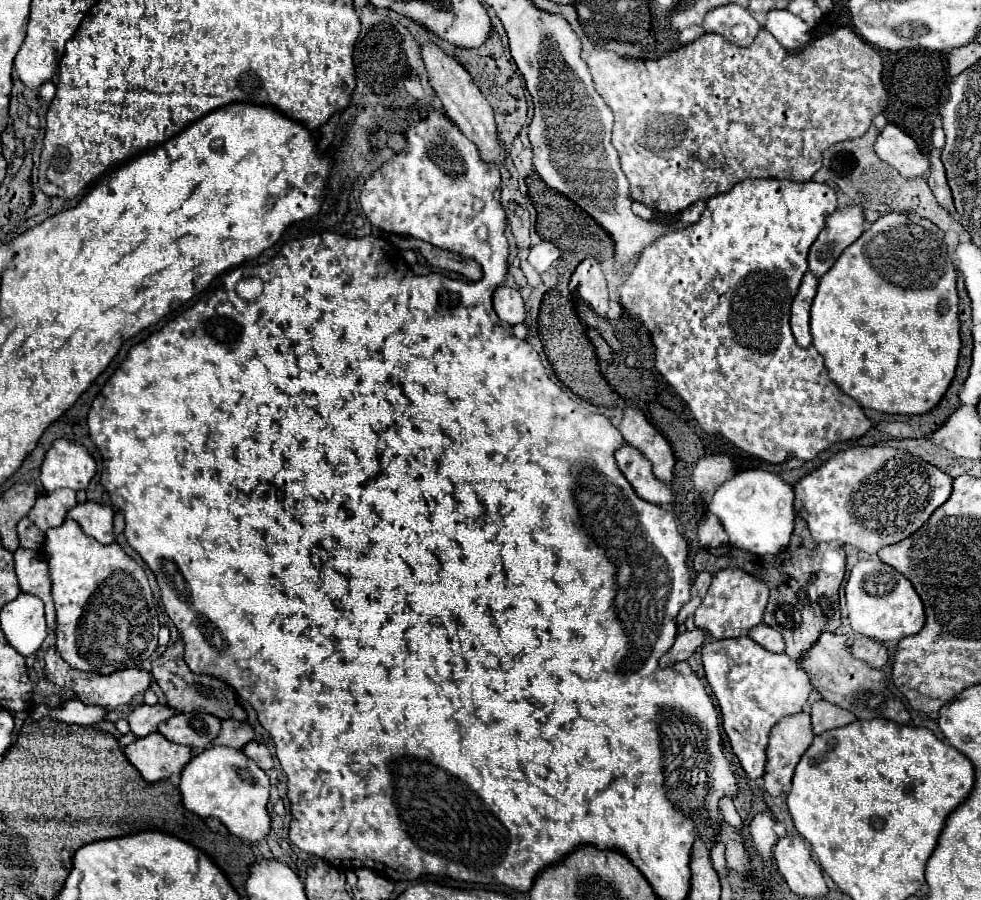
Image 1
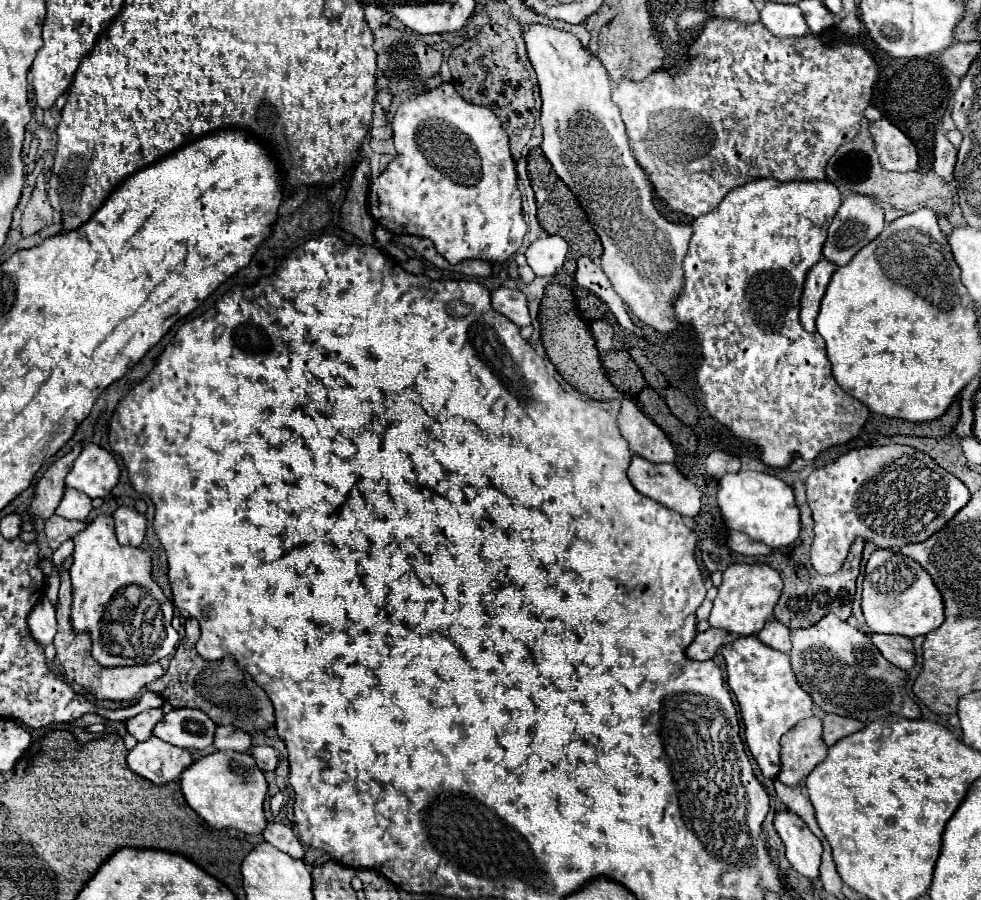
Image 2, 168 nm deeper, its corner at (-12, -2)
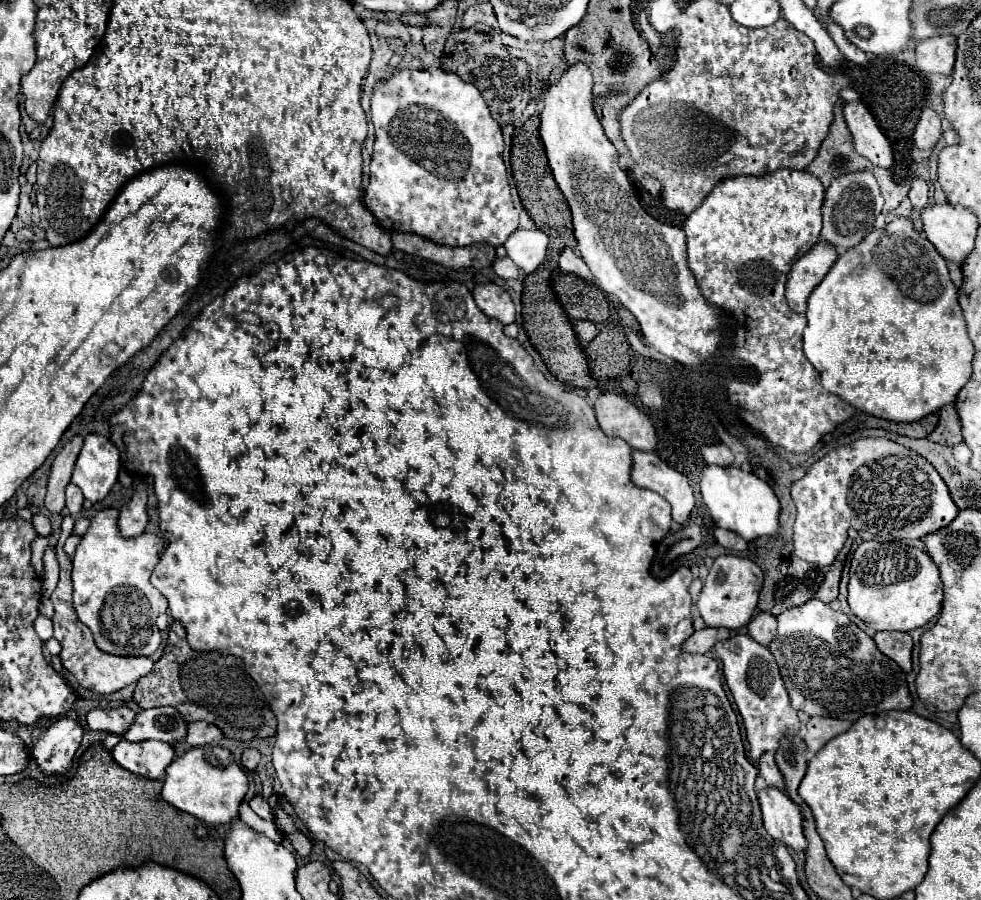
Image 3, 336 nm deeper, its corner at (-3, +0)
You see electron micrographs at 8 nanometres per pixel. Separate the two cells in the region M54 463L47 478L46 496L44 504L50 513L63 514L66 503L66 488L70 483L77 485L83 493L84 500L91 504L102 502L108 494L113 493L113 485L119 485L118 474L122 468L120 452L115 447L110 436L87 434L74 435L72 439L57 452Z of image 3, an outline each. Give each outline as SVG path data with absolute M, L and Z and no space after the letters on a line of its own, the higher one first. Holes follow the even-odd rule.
M87 434L70 483L77 485L84 500L96 504L113 493L113 485L119 485L120 468L120 452L110 436Z
M74 435L72 439L64 445L55 457L47 478L46 496L44 504L50 513L63 514L62 510L66 503L66 488L71 482L75 462L83 450L85 436Z

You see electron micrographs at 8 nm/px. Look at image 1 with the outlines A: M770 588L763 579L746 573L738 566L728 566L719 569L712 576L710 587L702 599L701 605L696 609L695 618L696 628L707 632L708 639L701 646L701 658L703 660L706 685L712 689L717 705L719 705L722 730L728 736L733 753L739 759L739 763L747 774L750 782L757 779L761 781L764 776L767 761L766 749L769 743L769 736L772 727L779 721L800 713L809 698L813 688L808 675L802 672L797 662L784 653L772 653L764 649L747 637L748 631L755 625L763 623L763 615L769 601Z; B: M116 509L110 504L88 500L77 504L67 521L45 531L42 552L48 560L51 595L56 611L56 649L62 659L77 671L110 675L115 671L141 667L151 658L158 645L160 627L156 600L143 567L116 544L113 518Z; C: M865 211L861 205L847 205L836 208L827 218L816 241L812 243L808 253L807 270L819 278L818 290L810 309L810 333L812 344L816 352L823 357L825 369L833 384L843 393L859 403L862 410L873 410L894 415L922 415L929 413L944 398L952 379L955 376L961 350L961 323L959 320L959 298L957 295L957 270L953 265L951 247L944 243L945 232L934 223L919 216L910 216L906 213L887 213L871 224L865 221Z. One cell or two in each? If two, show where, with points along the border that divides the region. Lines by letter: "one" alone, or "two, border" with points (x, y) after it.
A: two, border (746, 636), (728, 638), (710, 639)
B: two, border (67, 520), (74, 520), (89, 536), (92, 536), (99, 542), (104, 544), (115, 543)
C: two, border (866, 224), (864, 230), (819, 278)

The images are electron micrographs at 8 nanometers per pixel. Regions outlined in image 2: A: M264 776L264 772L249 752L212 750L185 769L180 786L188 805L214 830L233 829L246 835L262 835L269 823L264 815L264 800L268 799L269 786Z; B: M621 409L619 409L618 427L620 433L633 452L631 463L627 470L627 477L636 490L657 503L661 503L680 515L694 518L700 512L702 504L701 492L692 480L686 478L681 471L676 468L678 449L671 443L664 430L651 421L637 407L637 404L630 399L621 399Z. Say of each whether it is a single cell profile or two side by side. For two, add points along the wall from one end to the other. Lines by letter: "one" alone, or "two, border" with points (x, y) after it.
A: one
B: two, border (633, 454), (639, 454), (656, 463), (672, 462), (674, 464)

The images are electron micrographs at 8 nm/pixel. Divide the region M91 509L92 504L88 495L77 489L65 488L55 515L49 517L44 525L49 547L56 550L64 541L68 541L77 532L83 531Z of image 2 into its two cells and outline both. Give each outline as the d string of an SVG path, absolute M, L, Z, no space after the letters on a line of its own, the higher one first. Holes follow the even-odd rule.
M65 488L62 500L58 504L55 515L67 521L87 522L92 504L90 497L77 489Z
M52 515L44 525L46 541L51 549L56 550L64 541L68 541L77 532L83 531L86 525L87 522L67 521L59 515Z

